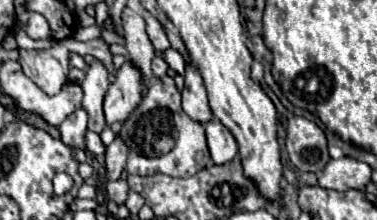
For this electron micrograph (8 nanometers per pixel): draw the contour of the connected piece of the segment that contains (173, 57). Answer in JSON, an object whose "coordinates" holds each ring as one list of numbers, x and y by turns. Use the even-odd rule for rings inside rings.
{"coordinates":[[168,48,168,50,164,52,164,60,168,62,168,66,170,66,172,70,176,70,178,74,184,74,186,62,184,62,184,58,182,58,182,54,180,54,178,50,174,50,174,48]]}

